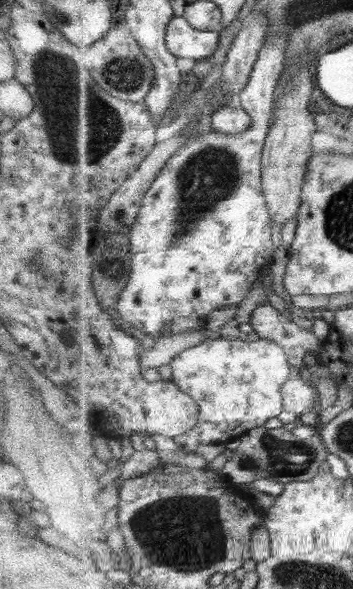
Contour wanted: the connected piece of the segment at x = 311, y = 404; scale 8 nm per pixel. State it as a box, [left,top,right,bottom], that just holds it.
[282,371,318,417]

